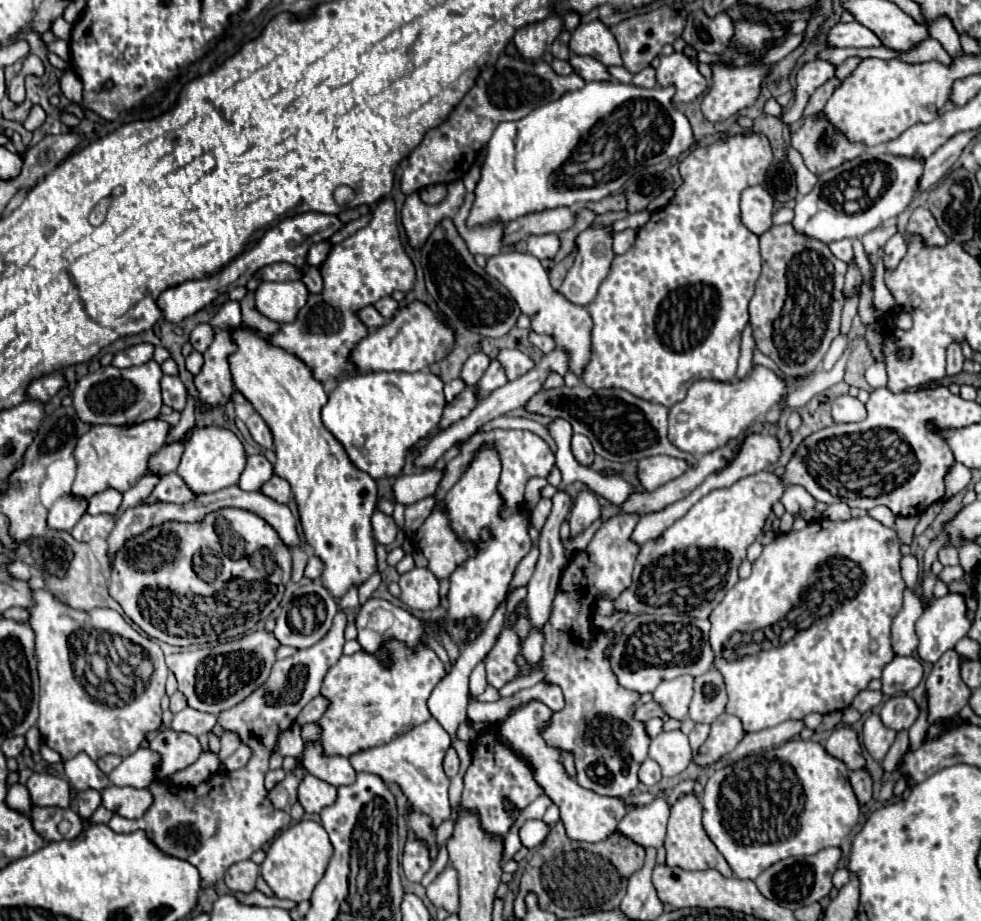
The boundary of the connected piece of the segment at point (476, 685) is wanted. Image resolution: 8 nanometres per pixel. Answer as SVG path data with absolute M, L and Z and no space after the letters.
M479 661L471 673L471 695L477 697L479 693L483 693L487 687L487 681L485 681L485 661Z

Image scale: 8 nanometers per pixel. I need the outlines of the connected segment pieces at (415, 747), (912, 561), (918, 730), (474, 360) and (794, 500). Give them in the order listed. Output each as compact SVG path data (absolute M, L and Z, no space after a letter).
M429 719L381 747L373 747L349 757L349 761L353 769L359 773L371 773L381 777L389 785L391 783L399 785L399 789L409 799L409 803L413 803L413 807L417 807L419 811L431 815L433 827L439 827L439 823L443 819L449 819L451 813L449 795L447 795L449 777L443 771L443 759L449 747L451 747L449 733L445 733L445 729L437 725L437 721Z
M912 554L903 555L901 559L901 573L903 573L903 579L907 583L907 587L913 589L913 593L917 597L921 597L921 585L919 585L919 565L917 565L917 559Z
M921 707L921 717L909 729L909 751L915 751L923 743L927 727L929 727L929 723L927 723L927 707Z
M473 353L461 369L461 381L465 381L467 385L475 385L483 377L489 363L491 363L491 359L485 353Z
M799 485L789 487L789 489L783 493L781 503L785 505L785 511L787 511L787 513L799 515L799 517L803 517L807 523L821 519L821 513L815 509L817 501L815 501L805 489L801 489Z

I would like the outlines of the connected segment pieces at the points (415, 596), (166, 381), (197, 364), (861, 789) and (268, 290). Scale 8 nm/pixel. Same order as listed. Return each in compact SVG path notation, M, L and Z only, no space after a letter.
M415 567L399 579L401 601L411 609L431 611L439 607L439 581L429 569Z
M163 375L161 391L163 391L163 403L165 405L169 405L175 411L183 411L185 399L187 399L187 391L185 391L185 385L181 383L179 377Z
M193 351L193 353L185 359L185 363L187 363L187 371L189 371L191 375L197 375L197 373L201 371L201 367L203 367L203 355L201 355L199 351Z
M867 769L849 771L849 781L851 781L853 791L855 791L861 805L873 797L873 779L871 779L871 773Z
M263 281L255 291L255 303L259 313L277 323L293 323L301 307L305 307L307 297L309 291L303 281Z

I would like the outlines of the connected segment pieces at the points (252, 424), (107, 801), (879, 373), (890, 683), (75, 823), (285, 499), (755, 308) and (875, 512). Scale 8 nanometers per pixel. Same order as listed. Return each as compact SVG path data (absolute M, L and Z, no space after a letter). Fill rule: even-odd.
M253 413L249 419L247 419L247 429L251 431L251 437L265 449L273 449L273 437L271 437L271 431L267 427L267 423L261 419L261 415Z
M109 785L105 791L101 791L101 795L103 795L103 805L107 809L111 809L111 811L119 813L121 817L127 817L127 819L143 817L145 811L153 803L151 791L135 789L135 787Z
M873 363L867 371L865 371L865 379L871 387L883 387L887 383L887 373L883 363Z
M895 657L883 669L881 691L885 693L885 697L907 693L915 689L921 683L921 679L923 679L923 667L915 657Z
M35 805L29 813L29 819L33 823L33 829L45 839L45 841L61 841L61 839L75 839L83 831L83 819L77 811L61 809L61 807L39 807ZM67 819L71 823L71 831L67 835L61 835L57 831L57 825Z
M273 475L271 481L267 481L267 483L263 485L261 491L263 491L267 497L271 497L271 499L275 499L277 503L283 503L283 505L287 505L287 503L293 499L293 493L291 493L289 483L287 483L285 479L277 477L277 475Z
M777 225L763 233L761 237L761 257L763 271L755 287L755 295L749 303L751 329L757 349L771 357L777 367L791 379L807 379L821 365L831 341L839 335L839 321L843 309L843 277L847 273L847 263L839 261L823 241L805 237L797 233L793 225Z
M885 507L871 509L871 511L869 511L869 515L871 515L873 519L877 519L879 523L883 523L883 525L893 525L896 520L896 516L893 515L889 509L885 509Z

